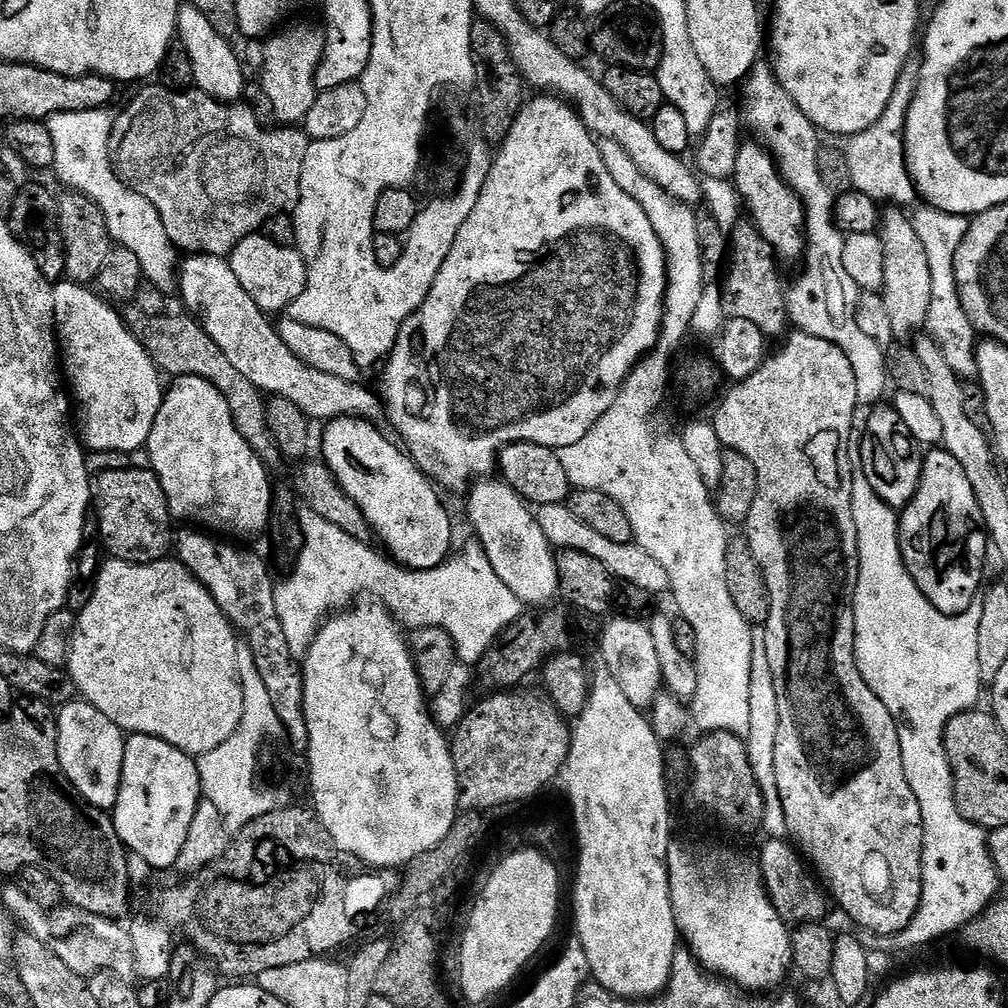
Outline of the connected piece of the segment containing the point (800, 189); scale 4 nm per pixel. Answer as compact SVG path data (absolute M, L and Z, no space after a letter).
M757 63L755 68L751 70L745 79L744 85L744 104L742 103L742 122L743 125L755 135L753 136L757 143L763 147L771 147L773 155L778 159L778 166L781 171L781 175L789 187L793 188L800 197L804 205L805 213L805 233L806 233L806 256L809 258L822 258L818 262L826 262L826 268L828 266L834 266L836 262L842 264L842 254L844 253L844 240L845 235L840 229L836 227L835 220L832 218L832 206L834 203L833 193L821 182L818 175L817 168L817 150L820 147L819 131L813 126L812 123L802 114L802 110L794 102L786 90L776 80L776 75L773 69L769 66L763 65L764 63Z

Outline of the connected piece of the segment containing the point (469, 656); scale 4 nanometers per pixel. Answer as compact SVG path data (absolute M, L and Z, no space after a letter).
M471 543L461 552L453 551L436 568L409 570L404 575L404 600L400 600L400 584L396 584L396 609L392 615L408 630L441 628L452 639L459 663L476 666L504 630L519 619L522 605L494 574L479 543Z

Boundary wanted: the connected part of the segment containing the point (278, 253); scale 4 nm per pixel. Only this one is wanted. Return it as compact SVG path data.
M266 234L242 238L227 257L227 262L234 270L234 278L238 278L242 290L246 290L246 294L250 294L250 298L266 314L283 313L289 304L295 302L298 294L302 294L308 277L304 259L295 247L276 244Z

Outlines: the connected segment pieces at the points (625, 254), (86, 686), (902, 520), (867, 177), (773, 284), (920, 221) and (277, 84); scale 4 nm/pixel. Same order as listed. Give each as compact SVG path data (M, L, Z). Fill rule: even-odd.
M540 94L537 97L537 100L529 99L508 125L508 134L499 145L501 148L496 161L491 161L484 186L471 205L465 224L457 231L453 248L440 261L440 269L434 278L430 294L424 299L420 309L400 327L400 332L396 335L396 345L392 347L383 365L382 400L386 405L386 420L388 416L389 422L396 427L397 434L404 439L403 447L407 455L415 463L416 460L420 463L417 464L419 471L431 477L437 485L445 484L448 488L475 481L481 475L480 468L484 474L491 473L488 471L497 467L500 451L507 444L541 444L551 450L559 450L574 446L579 440L586 438L598 418L602 418L602 414L610 410L617 389L624 383L636 361L657 347L661 331L666 285L665 253L653 221L648 220L632 195L625 189L624 193L616 185L606 164L596 164L596 160L588 156L588 139L593 135L585 128L579 116L574 114L573 109L563 99L551 94ZM636 252L640 252L640 280L636 280L636 264L632 264L632 256L636 256ZM628 316L636 316L636 328L632 328L632 332L628 332L628 324L624 324ZM428 392L436 396L438 403L445 404L452 411L448 428L432 428L431 414L420 412L420 400L426 399Z
M115 558L105 559L105 564L101 566L100 573L96 576L96 585L92 588L92 597L84 604L84 609L80 612L80 625L76 628L76 633L72 636L72 645L68 648L68 665L66 671L74 685L75 691L89 704L93 704L110 722L114 722L125 733L137 736L153 736L159 740L165 740L170 746L182 750L190 757L199 758L205 756L210 750L218 750L226 738L238 730L238 722L242 718L242 706L244 705L244 691L240 688L241 671L236 670L236 640L237 633L233 626L222 614L218 602L186 570L184 565L175 558L165 558L156 560L152 564L131 564L125 560Z
M947 450L932 452L919 469L919 484L907 507L899 513L898 531L900 556L921 594L939 612L947 616L961 616L977 603L981 591L980 579L984 576L984 551L989 551L990 541L982 527L975 490L968 481L965 465L962 465Z
M915 71L901 72L892 91L892 97L878 122L857 134L864 143L868 144L868 147L870 146L870 149L866 153L860 152L864 150L854 150L856 152L852 154L850 152L848 156L848 181L851 187L877 202L888 200L884 202L892 206L908 206L908 203L918 196L904 155L904 124L908 121L908 110L912 105L912 95L916 92L917 79Z
M748 222L738 223L731 230L730 237L732 257L728 260L728 273L724 276L724 282L719 285L725 317L754 322L754 326L758 326L758 330L762 330L768 338L778 335L780 331L783 333L784 324L786 326L789 323L785 304L786 286L780 282L780 274L776 270L778 262L772 248Z
M931 206L912 212L909 217L911 229L922 242L930 262L932 276L932 292L930 294L930 308L927 310L925 325L932 328L934 336L942 342L944 354L948 356L946 363L960 378L975 373L975 345L976 334L968 315L961 306L960 295L955 290L955 254L956 248L968 232L969 219L965 216L951 215L948 212L938 211Z
M296 24L264 44L264 65L260 68L258 81L274 106L277 121L284 126L296 126L303 121L310 106L316 101L318 89L315 82L316 68L323 56L325 37L318 27Z

